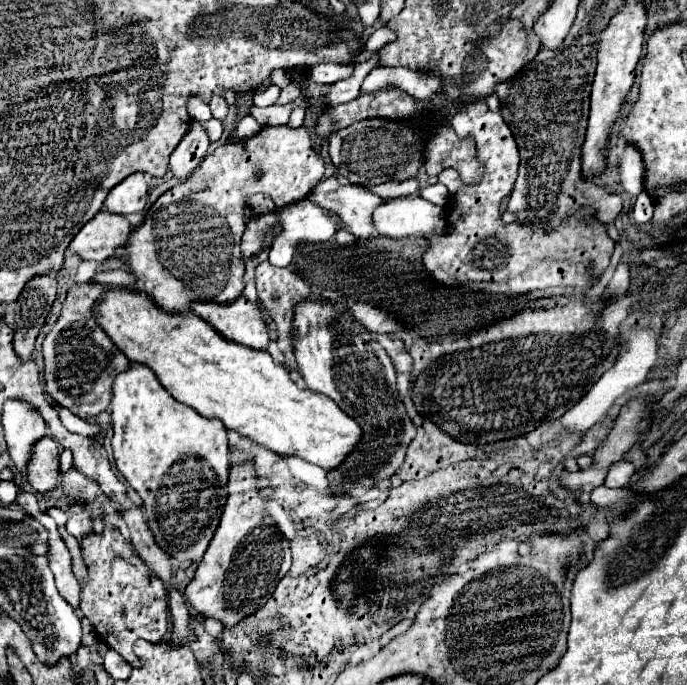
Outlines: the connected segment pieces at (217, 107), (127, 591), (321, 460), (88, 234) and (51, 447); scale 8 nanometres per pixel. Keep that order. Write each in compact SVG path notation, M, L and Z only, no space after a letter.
M213 97L211 103L209 103L209 107L211 107L213 117L219 119L219 121L223 121L227 117L227 113L229 113L229 105L227 105L227 101L223 97Z
M105 527L99 535L89 533L81 547L89 577L81 589L79 609L93 623L99 641L115 649L131 667L137 667L133 643L137 639L159 643L167 631L167 591L117 529Z
M109 287L95 303L95 313L99 327L113 339L123 355L129 361L147 365L177 401L195 407L203 417L221 419L227 429L235 429L275 453L297 455L329 471L337 467L361 439L361 427L349 415L345 415L329 397L317 395L309 389L301 389L289 377L287 369L273 363L267 351L251 351L251 347L243 347L239 343L223 339L207 321L199 319L191 311L167 313L141 291Z
M99 211L89 223L81 227L67 251L79 255L83 261L105 261L113 257L115 249L121 247L131 231L129 221L123 215L111 215Z
M43 437L35 445L35 453L27 465L27 479L37 493L51 493L61 485L61 467L57 443L51 437Z

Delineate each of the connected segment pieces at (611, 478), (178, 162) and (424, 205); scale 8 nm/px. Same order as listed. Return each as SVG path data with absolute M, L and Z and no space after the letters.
M623 459L623 461L617 461L609 467L603 485L607 485L607 487L625 487L633 479L633 475L635 475L633 463Z
M199 121L191 123L191 129L183 135L181 143L171 153L171 171L173 177L185 181L203 161L209 147L209 137Z
M419 195L389 199L373 213L375 229L389 239L441 235L447 229L443 207L425 201Z

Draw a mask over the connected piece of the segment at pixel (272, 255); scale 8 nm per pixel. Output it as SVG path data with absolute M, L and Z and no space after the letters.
M303 199L299 203L293 203L291 207L283 207L279 211L275 211L277 219L279 219L279 225L281 225L281 231L275 235L273 239L273 247L269 251L269 263L273 263L275 267L287 267L293 259L293 253L301 247L301 245L307 245L307 243L325 243L329 241L337 227L343 227L341 221L333 221L325 215L325 211L317 205L313 205L309 199Z

